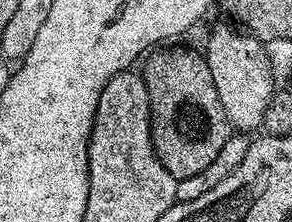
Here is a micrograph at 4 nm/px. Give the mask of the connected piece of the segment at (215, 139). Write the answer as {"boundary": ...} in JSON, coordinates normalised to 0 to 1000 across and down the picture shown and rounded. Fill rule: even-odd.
{"boundary":[[[620,207],[565,221],[579,216],[527,221],[493,266],[497,315],[479,320],[510,437],[510,613],[541,721],[592,802],[682,793],[781,631],[791,554],[764,505],[702,243]]]}

